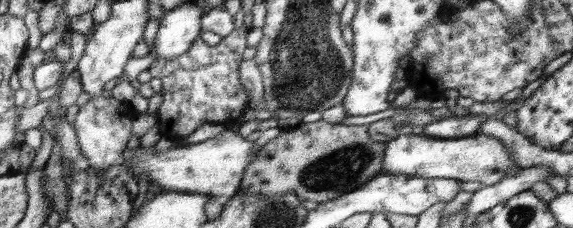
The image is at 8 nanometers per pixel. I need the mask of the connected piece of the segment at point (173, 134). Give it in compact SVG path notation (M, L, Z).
M245 25L242 28L232 31L214 46L203 40L201 36L190 47L185 54L174 58L157 58L150 67L153 78L160 79L163 85L163 101L157 111L159 133L163 137L180 141L190 137L203 123L229 124L241 117L245 109L249 107L249 96L243 85L240 83L238 72L240 63L243 61L243 51L247 47L247 33L249 28Z

